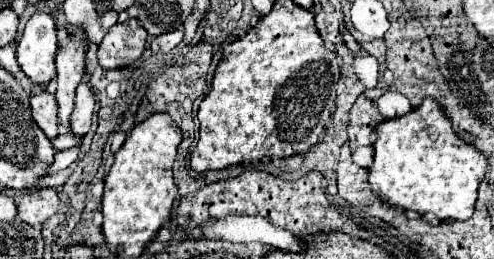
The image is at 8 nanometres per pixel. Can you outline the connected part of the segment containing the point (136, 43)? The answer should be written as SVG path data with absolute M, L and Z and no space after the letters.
M137 19L113 25L99 45L99 65L103 69L121 69L133 65L145 51L147 31Z

